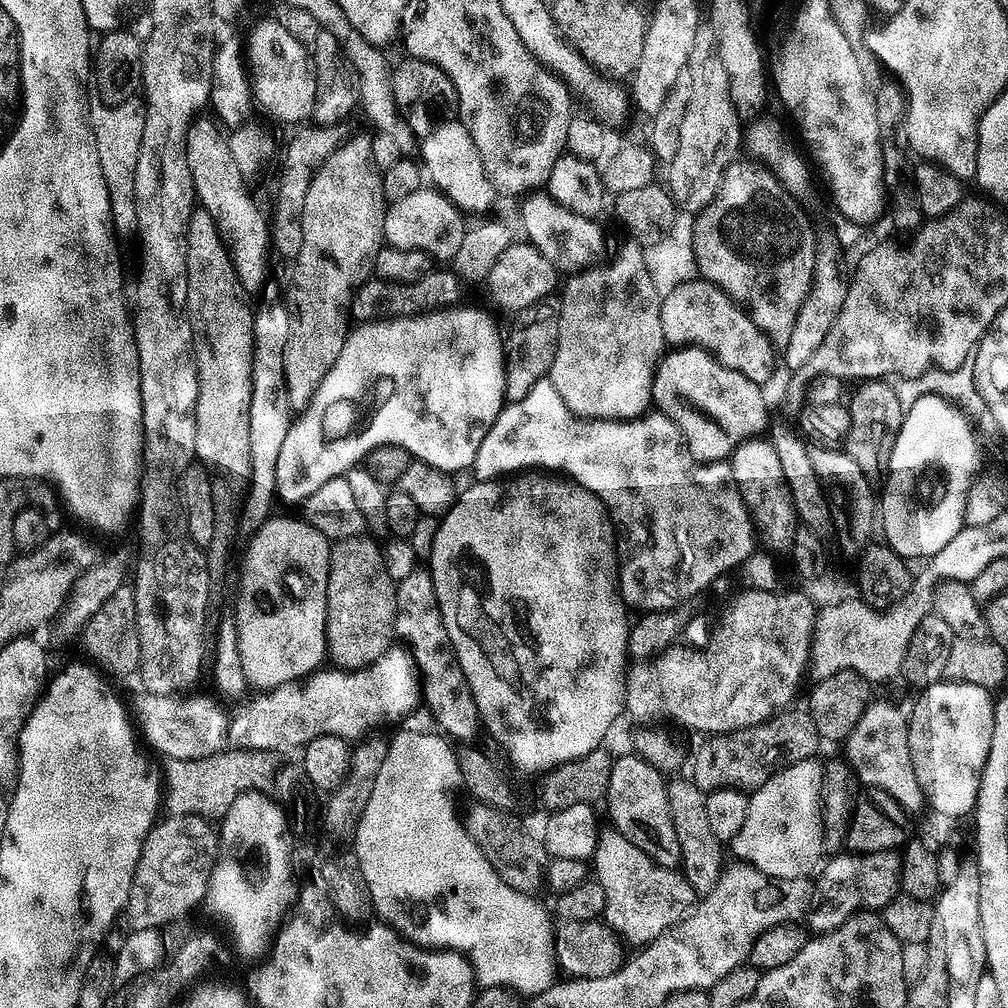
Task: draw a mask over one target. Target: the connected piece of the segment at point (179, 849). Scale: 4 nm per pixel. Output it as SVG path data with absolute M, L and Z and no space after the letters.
M169 814L153 826L144 843L142 858L134 874L134 886L123 911L129 929L160 928L183 920L199 909L209 895L212 871L220 857L220 838L217 829L211 827L213 825L200 816Z

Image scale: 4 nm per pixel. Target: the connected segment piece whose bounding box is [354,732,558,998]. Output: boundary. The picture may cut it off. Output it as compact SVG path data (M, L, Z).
M400 732L396 737L388 740L385 762L378 771L374 781L374 790L370 793L370 800L356 824L354 835L354 849L357 854L358 864L362 870L362 878L368 887L368 899L374 912L377 912L383 923L395 928L401 936L415 941L421 946L433 946L435 948L450 948L464 953L472 961L472 967L476 969L476 979L484 988L510 988L513 991L531 998L539 992L545 992L557 979L558 965L556 963L556 947L554 945L554 920L542 905L536 902L531 895L519 893L502 882L494 867L487 861L486 854L476 844L475 838L468 832L468 825L456 813L456 791L461 791L463 774L459 768L459 755L457 749L451 748L449 741L443 735L432 732Z

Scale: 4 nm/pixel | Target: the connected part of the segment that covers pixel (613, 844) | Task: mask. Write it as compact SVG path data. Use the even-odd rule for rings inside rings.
M615 830L601 831L596 843L594 880L595 883L602 886L602 890L606 894L606 906L602 919L625 945L643 946L654 942L662 933L673 928L675 924L679 924L698 903L698 894L690 886L683 871L667 868L654 862L646 853L638 850L638 846L634 846L634 842L630 842L622 833Z

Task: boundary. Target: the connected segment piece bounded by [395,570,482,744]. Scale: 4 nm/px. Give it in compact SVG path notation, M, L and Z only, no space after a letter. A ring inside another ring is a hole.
M429 571L412 572L400 578L396 588L396 636L409 650L413 664L420 679L421 697L427 704L431 714L445 735L451 739L464 740L471 743L478 730L481 731L482 721L477 712L477 703L470 694L462 668L453 652L453 644L446 634L445 623L442 622L441 610L437 602L432 575Z

